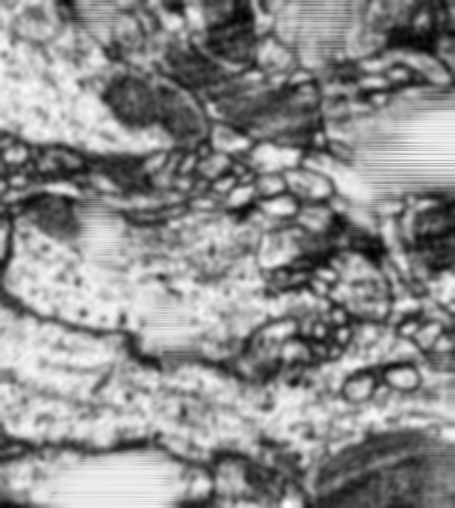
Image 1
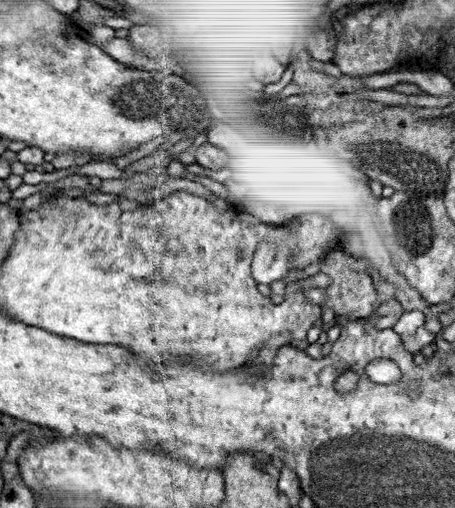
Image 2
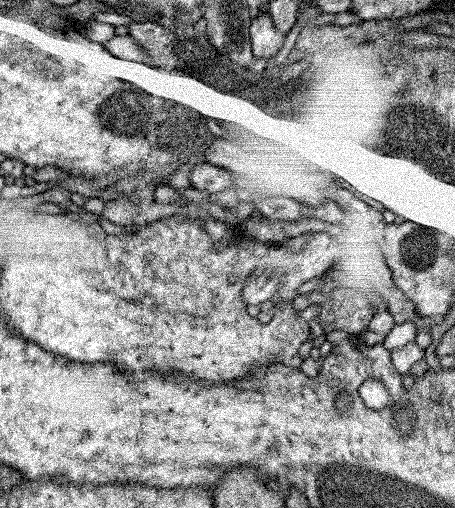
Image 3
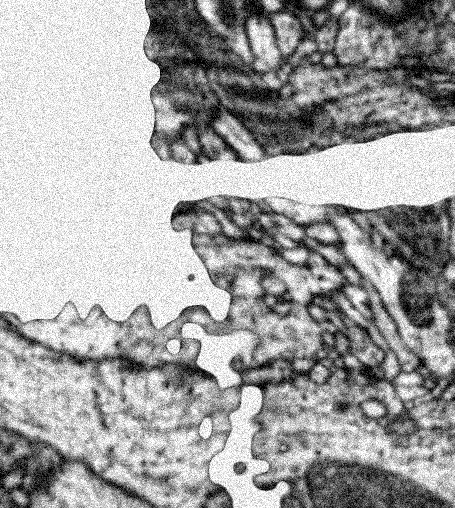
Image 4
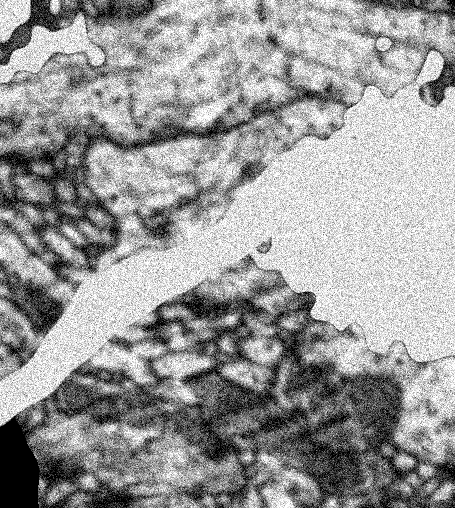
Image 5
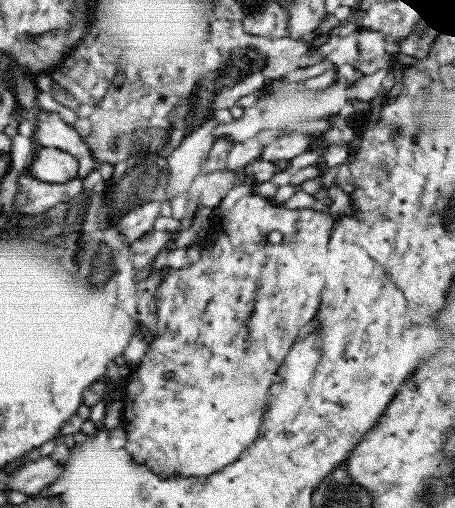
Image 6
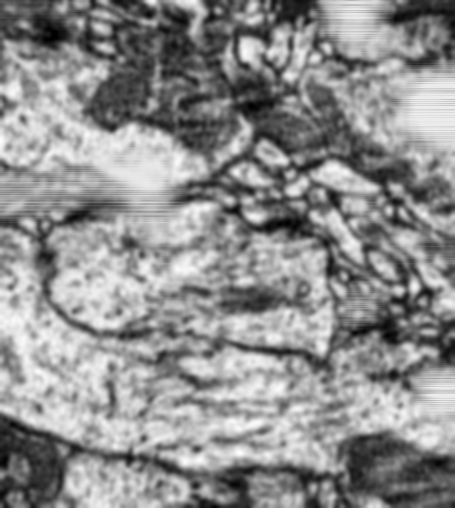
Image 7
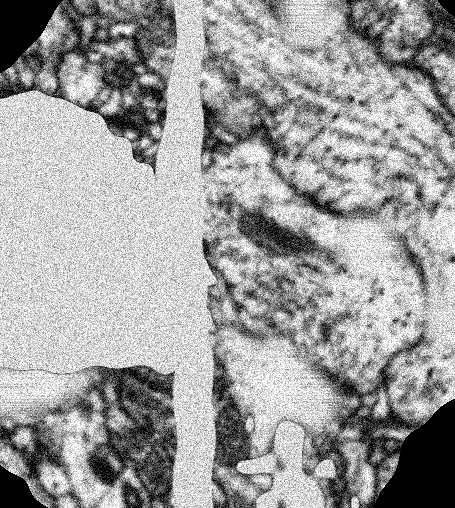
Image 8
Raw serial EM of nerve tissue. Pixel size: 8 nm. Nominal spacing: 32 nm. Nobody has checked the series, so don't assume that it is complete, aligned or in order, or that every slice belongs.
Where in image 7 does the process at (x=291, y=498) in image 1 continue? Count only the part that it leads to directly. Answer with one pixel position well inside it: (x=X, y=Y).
(x=328, y=497)

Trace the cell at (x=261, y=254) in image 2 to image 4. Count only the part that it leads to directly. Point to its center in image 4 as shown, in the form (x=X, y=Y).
(x=272, y=286)

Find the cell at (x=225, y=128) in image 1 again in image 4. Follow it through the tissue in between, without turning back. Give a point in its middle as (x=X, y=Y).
(x=238, y=137)

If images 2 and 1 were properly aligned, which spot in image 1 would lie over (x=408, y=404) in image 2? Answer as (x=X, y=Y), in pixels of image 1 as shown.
(x=425, y=407)

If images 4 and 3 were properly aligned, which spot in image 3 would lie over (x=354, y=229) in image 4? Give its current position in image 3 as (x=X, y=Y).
(x=368, y=211)

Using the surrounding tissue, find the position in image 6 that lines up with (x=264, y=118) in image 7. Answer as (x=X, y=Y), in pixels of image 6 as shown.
(x=110, y=209)

